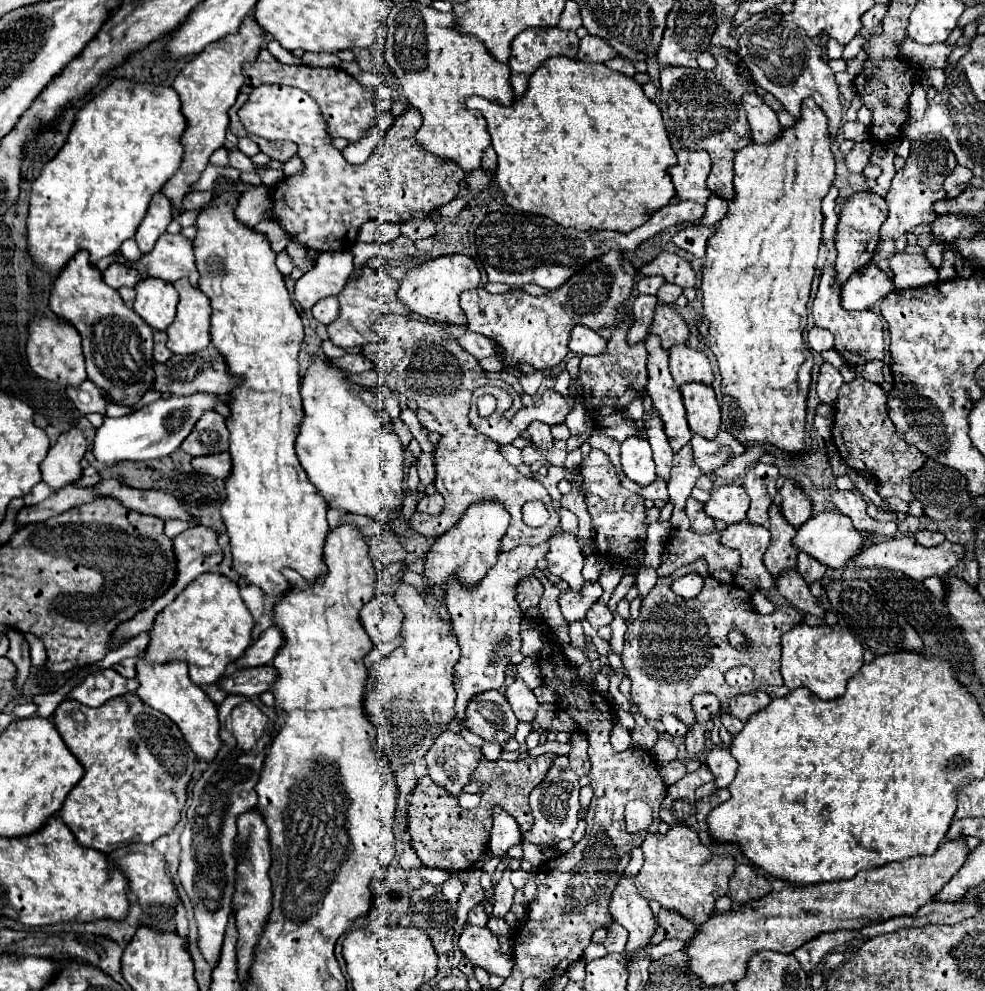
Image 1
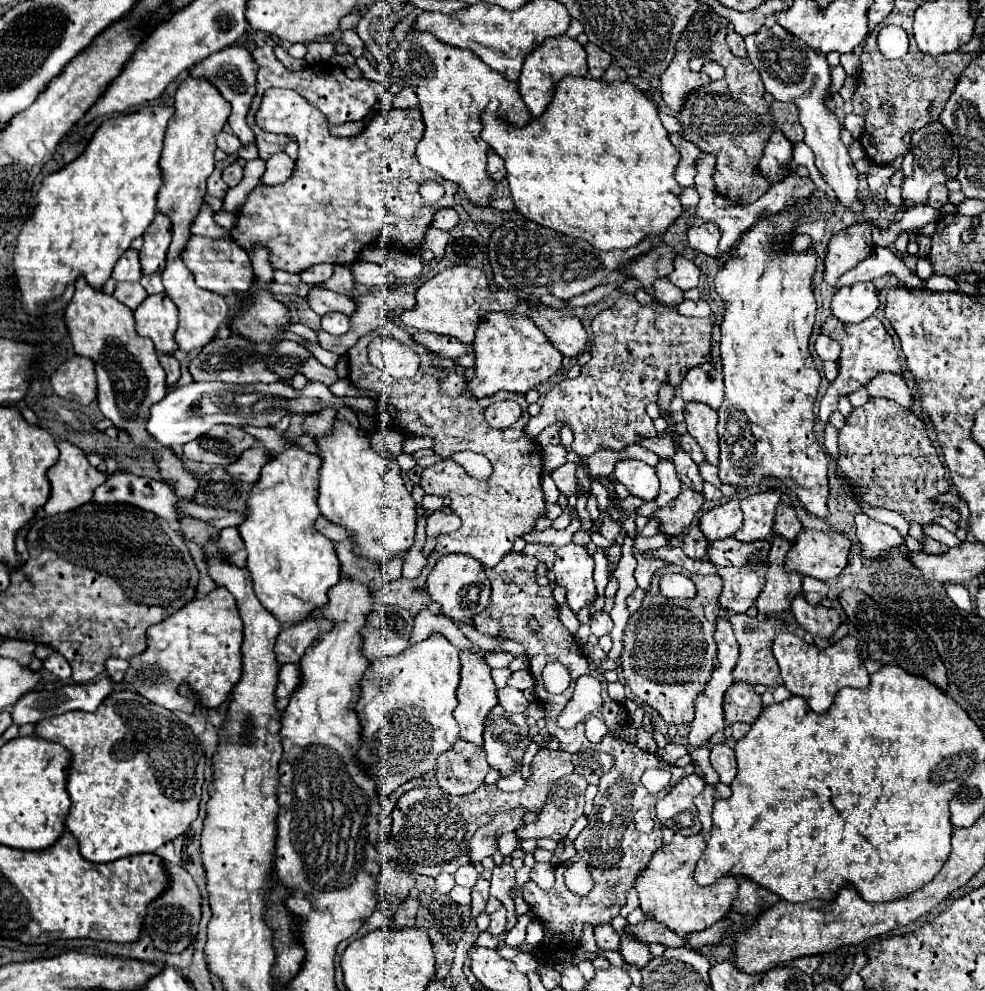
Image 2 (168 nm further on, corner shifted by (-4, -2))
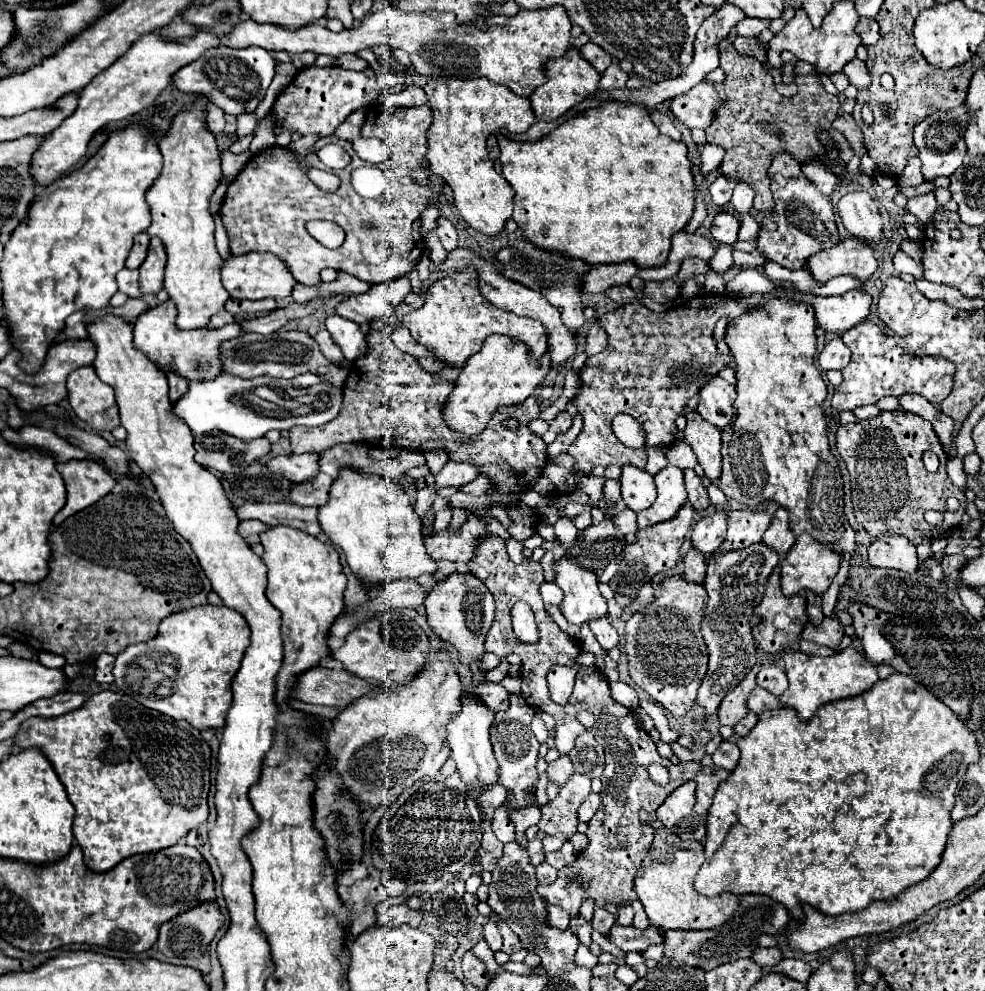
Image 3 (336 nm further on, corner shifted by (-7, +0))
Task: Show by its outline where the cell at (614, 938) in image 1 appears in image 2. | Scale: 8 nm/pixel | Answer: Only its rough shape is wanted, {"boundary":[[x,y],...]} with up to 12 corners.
{"boundary":[[609,922],[595,928],[601,950],[619,950],[619,934]]}

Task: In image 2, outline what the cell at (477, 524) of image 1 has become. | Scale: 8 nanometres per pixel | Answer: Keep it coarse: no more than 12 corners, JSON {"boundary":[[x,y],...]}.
{"boundary":[[439,558],[427,594],[457,624],[489,606],[485,568]]}

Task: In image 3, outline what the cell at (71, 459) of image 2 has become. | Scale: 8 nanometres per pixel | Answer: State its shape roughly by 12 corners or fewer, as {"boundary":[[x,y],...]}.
{"boundary":[[96,460],[56,464],[68,490],[56,526],[116,484]]}

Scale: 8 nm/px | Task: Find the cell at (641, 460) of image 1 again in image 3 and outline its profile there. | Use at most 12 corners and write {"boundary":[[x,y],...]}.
{"boundary":[[622,466],[622,500],[640,512],[656,500],[654,476]]}

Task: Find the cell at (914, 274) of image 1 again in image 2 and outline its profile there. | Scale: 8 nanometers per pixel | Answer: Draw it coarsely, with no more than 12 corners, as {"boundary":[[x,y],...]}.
{"boundary":[[877,246],[871,258],[841,276],[835,288],[895,274],[905,288],[923,288],[905,262]]}

